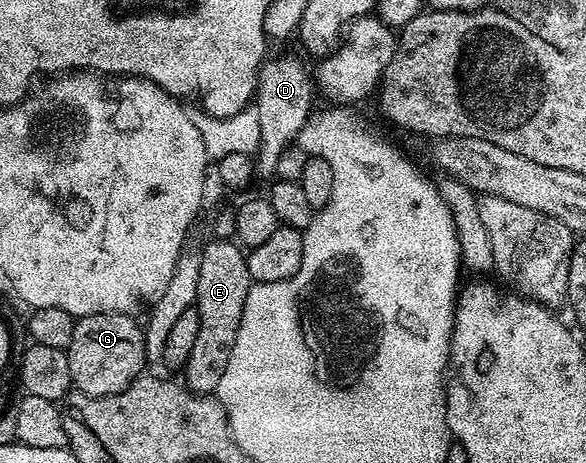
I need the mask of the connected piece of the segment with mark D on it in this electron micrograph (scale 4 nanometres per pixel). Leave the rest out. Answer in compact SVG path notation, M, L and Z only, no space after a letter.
M279 59L276 63L268 62L260 70L259 85L255 89L255 98L253 100L253 110L259 115L259 149L255 152L253 158L255 161L255 173L260 180L270 180L275 175L277 165L281 157L287 152L288 147L292 146L298 140L301 129L307 124L307 120L312 118L311 102L317 99L317 87L313 82L312 72L307 71L307 67L299 59Z

